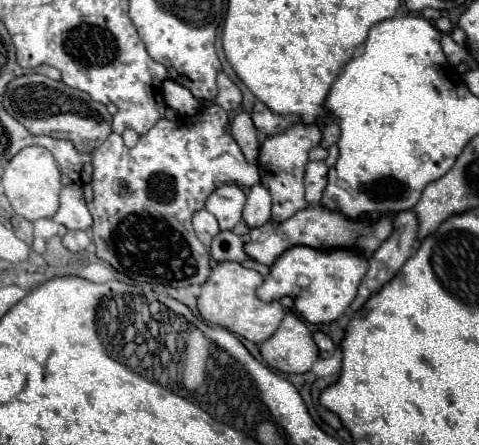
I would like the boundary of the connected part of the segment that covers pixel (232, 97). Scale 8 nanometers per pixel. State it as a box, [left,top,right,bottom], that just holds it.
[213,72,241,112]

